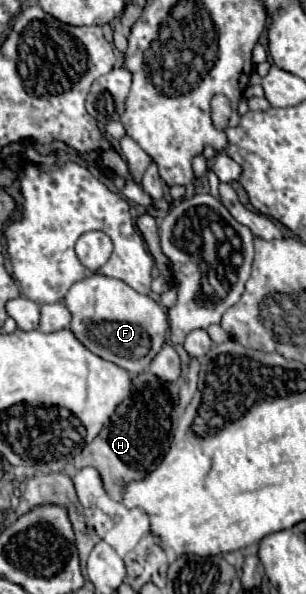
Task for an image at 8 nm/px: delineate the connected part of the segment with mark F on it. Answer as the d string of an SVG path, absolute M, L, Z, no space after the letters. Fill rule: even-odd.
M95 272L69 288L65 306L73 316L69 330L75 338L79 338L87 350L99 354L99 358L115 362L133 376L143 372L165 344L165 332L169 328L167 310L121 280Z

